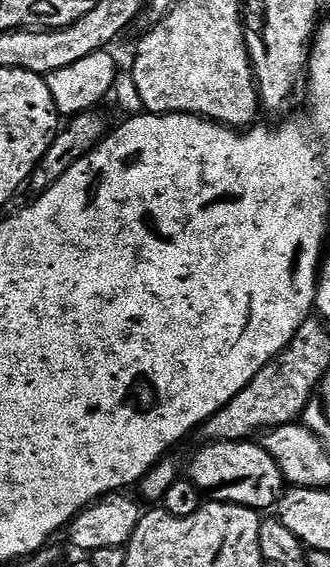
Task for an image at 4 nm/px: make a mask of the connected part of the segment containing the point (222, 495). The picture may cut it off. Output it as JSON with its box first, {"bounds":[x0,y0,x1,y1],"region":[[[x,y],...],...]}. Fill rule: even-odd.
{"bounds":[189,440,285,510],"region":[[[254,440],[216,441],[204,444],[203,450],[191,461],[189,479],[213,501],[228,501],[250,509],[274,510],[285,492],[281,467],[273,463],[273,455]]]}

